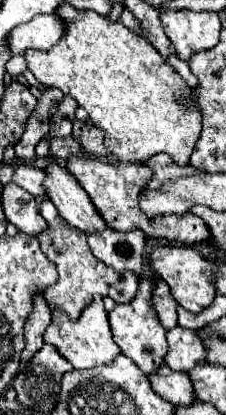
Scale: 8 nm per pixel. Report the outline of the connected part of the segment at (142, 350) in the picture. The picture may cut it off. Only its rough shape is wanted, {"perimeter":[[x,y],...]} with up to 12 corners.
{"perimeter":[[154,277],[110,311],[114,341],[146,375],[164,363]]}

